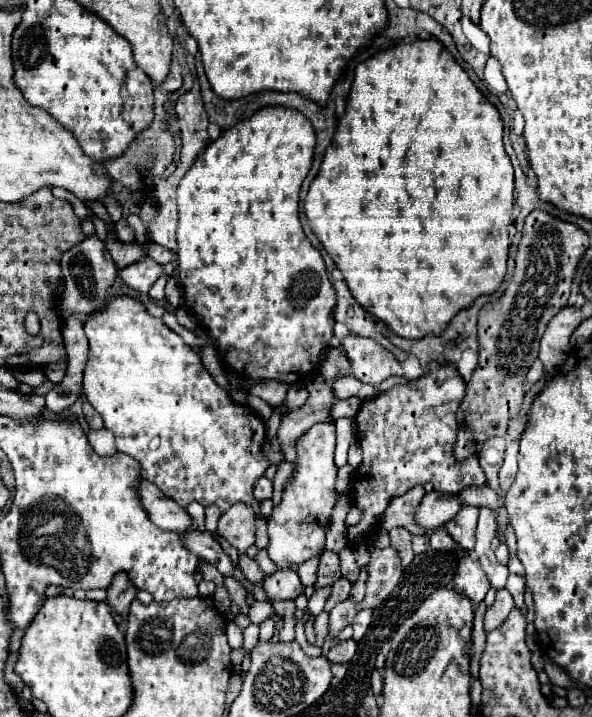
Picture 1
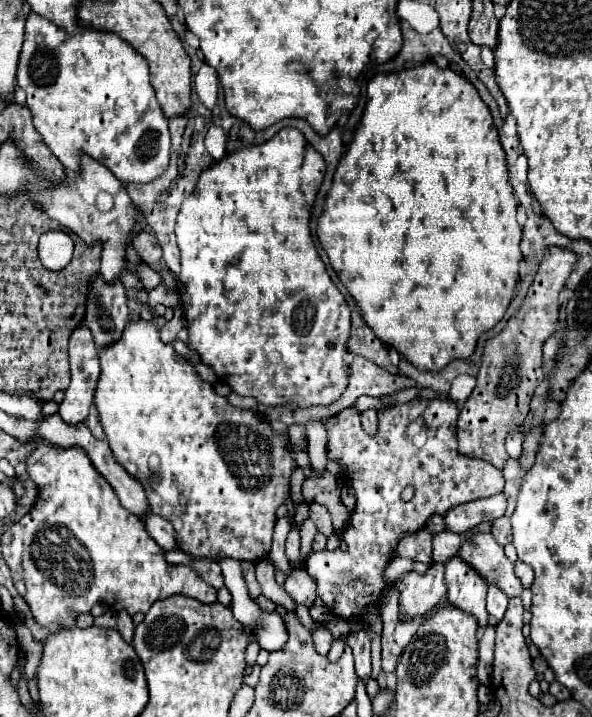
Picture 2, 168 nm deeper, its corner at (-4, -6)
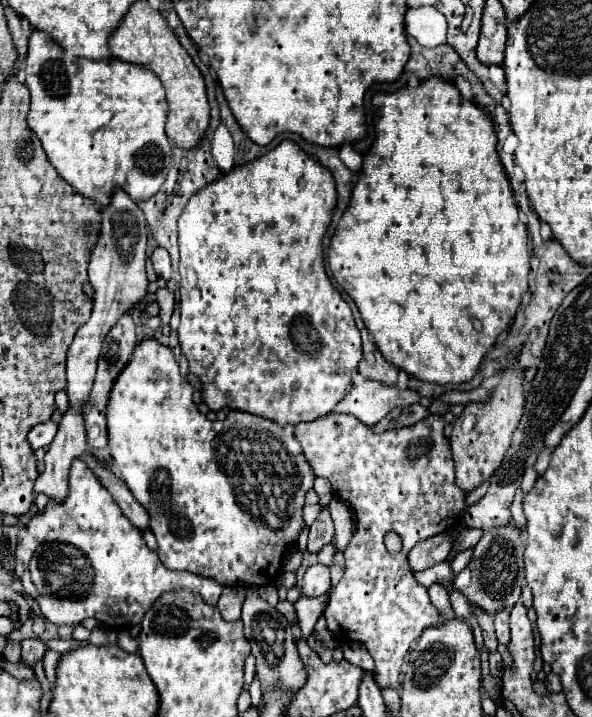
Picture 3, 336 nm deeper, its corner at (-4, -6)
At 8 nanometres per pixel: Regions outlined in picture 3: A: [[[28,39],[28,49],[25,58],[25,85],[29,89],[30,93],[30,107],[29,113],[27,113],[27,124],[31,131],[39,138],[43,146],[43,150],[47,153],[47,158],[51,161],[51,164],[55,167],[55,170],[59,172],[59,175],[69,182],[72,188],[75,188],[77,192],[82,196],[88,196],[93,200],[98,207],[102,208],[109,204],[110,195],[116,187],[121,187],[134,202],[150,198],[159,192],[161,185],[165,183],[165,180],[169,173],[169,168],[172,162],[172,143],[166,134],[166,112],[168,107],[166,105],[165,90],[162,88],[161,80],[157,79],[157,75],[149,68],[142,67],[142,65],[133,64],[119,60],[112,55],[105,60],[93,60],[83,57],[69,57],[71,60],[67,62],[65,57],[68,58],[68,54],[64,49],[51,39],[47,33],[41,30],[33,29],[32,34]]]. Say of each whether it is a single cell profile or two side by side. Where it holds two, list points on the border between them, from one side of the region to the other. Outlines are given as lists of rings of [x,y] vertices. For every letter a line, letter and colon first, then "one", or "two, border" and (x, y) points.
A: one

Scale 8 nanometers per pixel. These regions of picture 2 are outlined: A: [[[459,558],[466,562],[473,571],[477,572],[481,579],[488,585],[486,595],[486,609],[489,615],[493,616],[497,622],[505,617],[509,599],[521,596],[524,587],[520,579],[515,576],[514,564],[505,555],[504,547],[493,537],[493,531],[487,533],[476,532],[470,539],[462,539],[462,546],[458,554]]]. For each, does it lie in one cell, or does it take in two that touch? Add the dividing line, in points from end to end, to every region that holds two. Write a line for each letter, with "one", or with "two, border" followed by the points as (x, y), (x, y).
A: two, border (487, 584), (494, 583), (509, 598)

